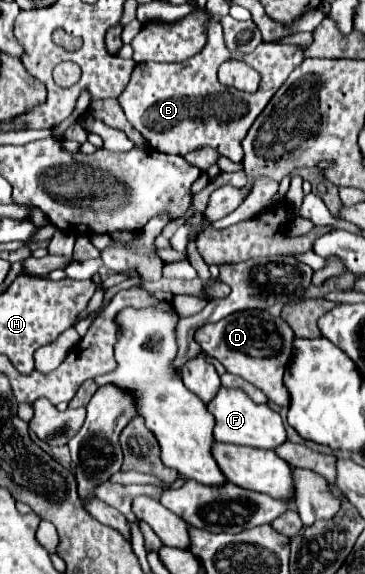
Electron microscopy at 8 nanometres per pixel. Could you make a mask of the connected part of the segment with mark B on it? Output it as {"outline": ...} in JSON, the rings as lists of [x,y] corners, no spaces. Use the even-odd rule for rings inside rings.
{"outline":[[[209,22],[207,36],[207,46],[189,60],[177,64],[137,64],[129,86],[125,88],[123,96],[119,96],[119,104],[133,128],[137,128],[157,152],[185,156],[197,148],[211,146],[221,156],[227,156],[233,162],[243,162],[243,136],[255,118],[263,112],[265,104],[287,80],[289,72],[303,62],[303,48],[287,44],[261,44],[249,54],[239,50],[229,51],[223,42],[223,30],[215,22]],[[229,59],[243,60],[261,74],[259,92],[245,94],[235,92],[235,88],[223,88],[219,84],[218,69]]]}

